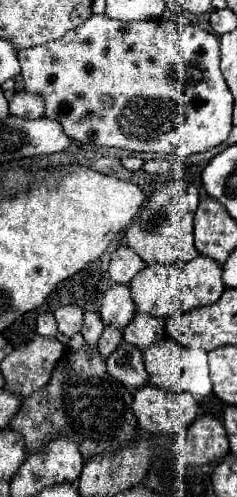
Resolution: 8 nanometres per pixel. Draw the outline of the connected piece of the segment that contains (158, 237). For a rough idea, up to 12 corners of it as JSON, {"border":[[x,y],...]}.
{"border":[[165,182],[127,230],[145,264],[197,256],[191,182]]}

